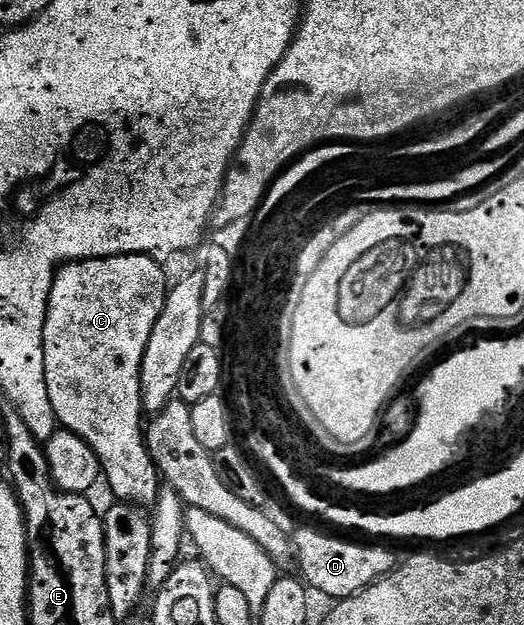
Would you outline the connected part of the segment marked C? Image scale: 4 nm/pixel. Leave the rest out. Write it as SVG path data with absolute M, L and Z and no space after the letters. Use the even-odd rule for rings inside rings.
M126 253L125 255L121 255L120 257L94 257L93 259L89 259L88 261L68 261L66 265L60 265L56 274L55 274L55 282L53 283L53 287L51 288L51 294L49 295L49 299L47 300L47 322L45 323L45 331L43 332L43 346L45 347L45 387L49 387L49 403L53 403L53 411L55 412L56 422L62 428L67 429L71 433L77 434L81 439L85 439L85 443L89 443L89 447L93 447L93 451L97 455L97 459L99 460L99 468L101 470L102 476L105 478L105 485L107 481L107 485L111 488L111 493L115 496L115 499L118 499L123 503L130 503L132 505L141 505L144 507L154 506L155 501L158 499L159 491L161 488L161 478L159 475L159 468L155 466L153 463L153 459L151 458L151 453L147 449L147 439L145 436L145 410L143 407L143 384L141 383L141 379L139 376L141 375L141 363L143 362L143 356L145 355L145 351L147 350L147 344L149 343L149 335L153 335L153 327L157 327L157 319L161 319L161 311L165 307L165 303L167 302L167 291L169 288L169 280L167 281L167 277L163 274L163 269L158 260L154 257L148 257L146 253Z

